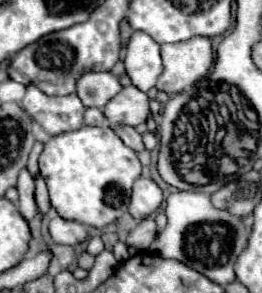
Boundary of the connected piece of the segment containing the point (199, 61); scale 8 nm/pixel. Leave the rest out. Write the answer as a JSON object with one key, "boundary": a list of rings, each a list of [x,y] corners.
{"boundary":[[[193,36],[183,42],[161,44],[163,72],[157,80],[157,90],[169,96],[183,92],[203,78],[213,64],[213,48],[207,36]]]}

